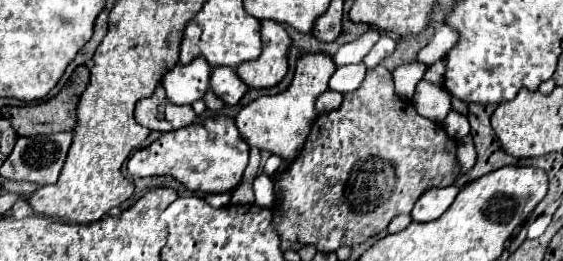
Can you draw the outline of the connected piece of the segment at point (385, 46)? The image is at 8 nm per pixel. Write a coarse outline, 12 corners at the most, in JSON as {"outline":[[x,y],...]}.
{"outline":[[382,38],[364,58],[366,68],[380,64],[394,52],[396,40]]}

